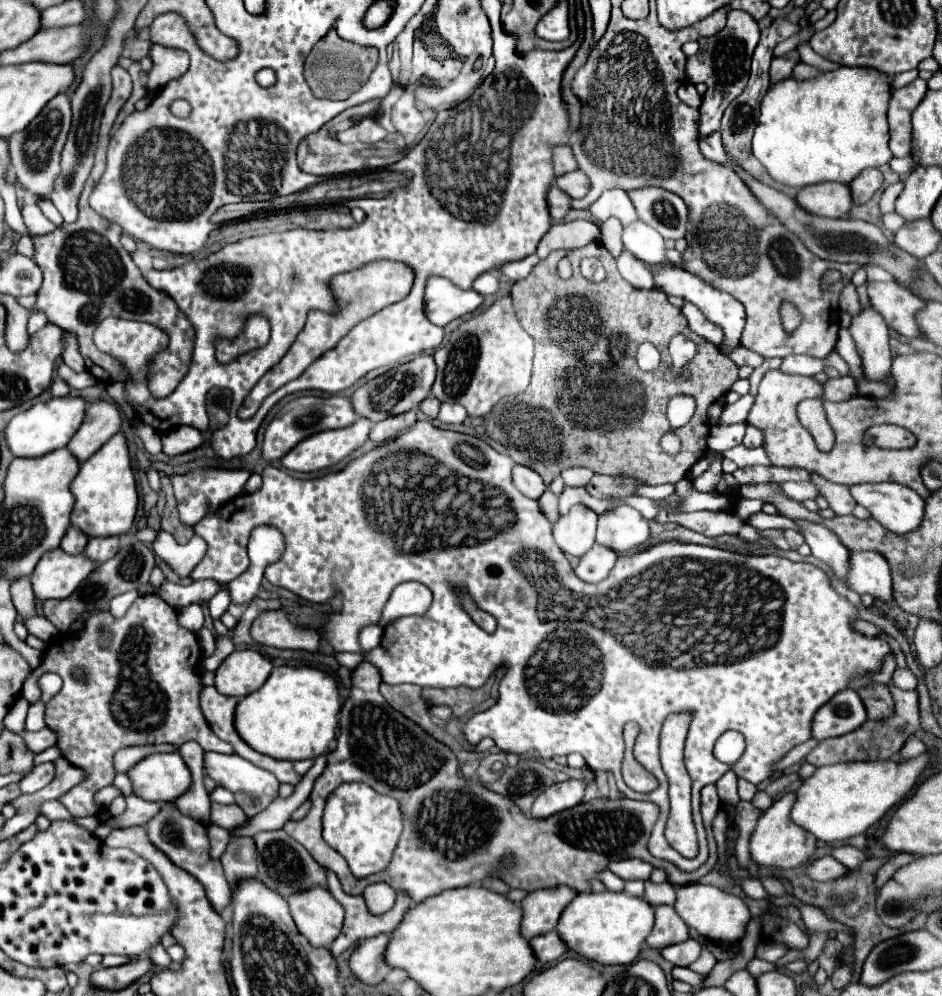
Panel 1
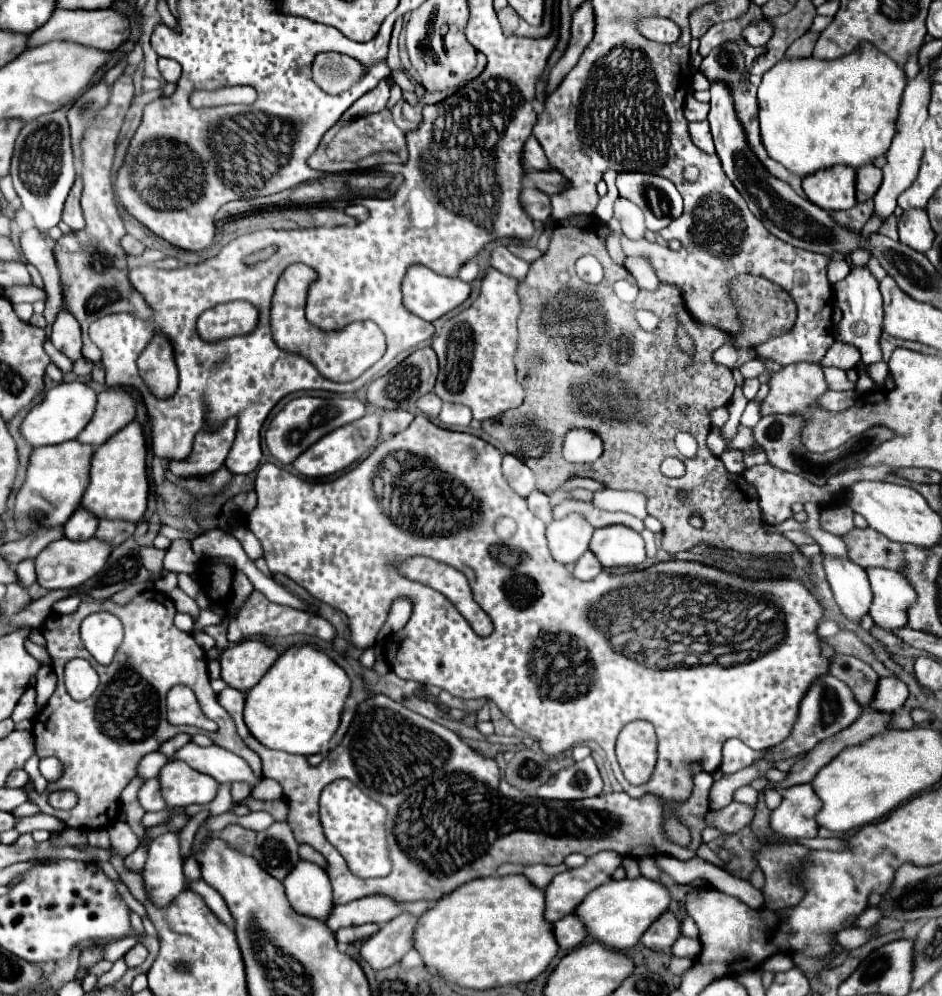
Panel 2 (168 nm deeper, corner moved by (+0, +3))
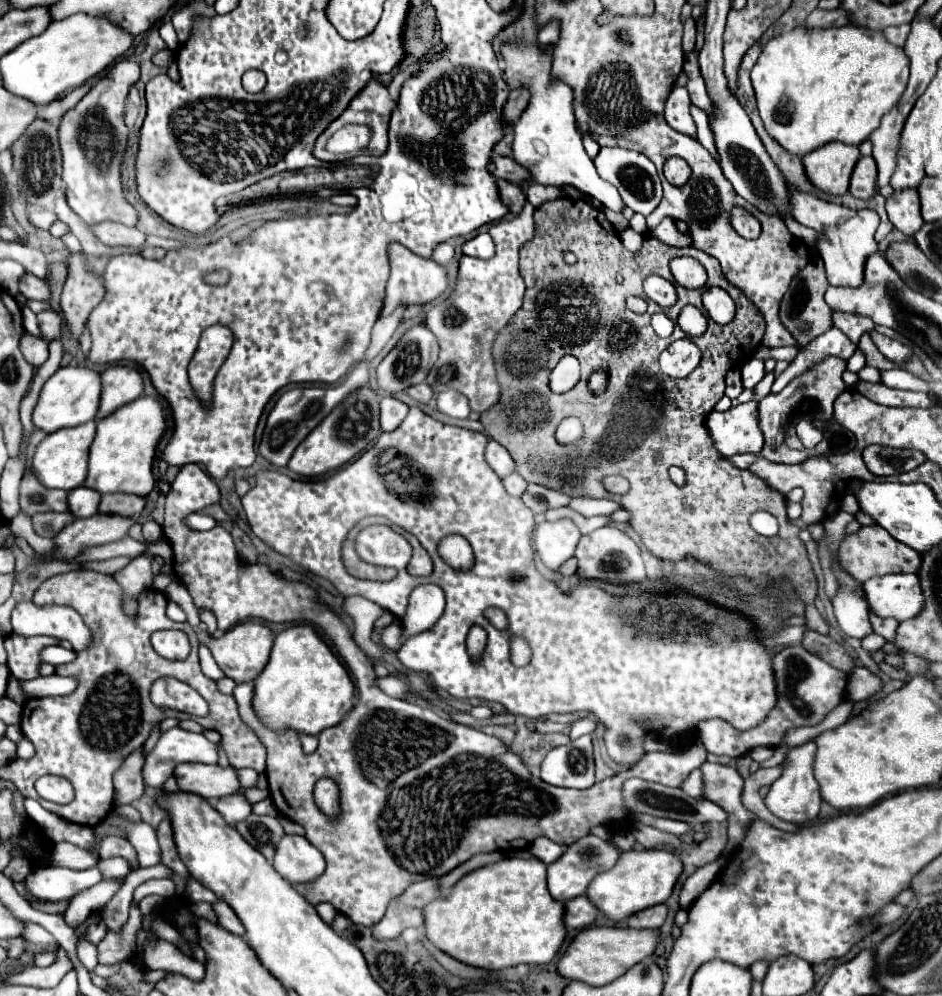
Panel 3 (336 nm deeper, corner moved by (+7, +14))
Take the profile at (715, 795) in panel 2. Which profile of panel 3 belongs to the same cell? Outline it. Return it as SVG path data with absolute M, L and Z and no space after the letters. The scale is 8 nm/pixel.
M693 770L693 774L683 782L683 786L681 786L681 790L685 792L685 794L689 794L689 796L693 796L693 798L701 798L703 796L703 788L705 788L705 784L703 784L703 774L701 774L701 770Z

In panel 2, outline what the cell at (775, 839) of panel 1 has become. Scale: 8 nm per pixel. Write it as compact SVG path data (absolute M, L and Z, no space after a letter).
M810 783L794 785L782 791L782 803L772 811L770 825L782 839L788 841L816 837L820 827L816 823L816 815L820 809L822 801Z

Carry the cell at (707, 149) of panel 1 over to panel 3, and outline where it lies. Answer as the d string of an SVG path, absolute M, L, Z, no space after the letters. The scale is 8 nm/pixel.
M685 86L673 88L673 92L665 104L665 120L669 122L671 128L679 130L681 134L697 138L697 126L689 114L689 104L691 104L691 100L689 100L687 88Z

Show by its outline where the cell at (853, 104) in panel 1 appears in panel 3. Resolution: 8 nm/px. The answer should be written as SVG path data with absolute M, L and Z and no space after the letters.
M851 24L827 30L795 28L785 32L763 48L759 60L751 70L757 108L767 134L771 134L771 138L775 138L775 142L779 142L785 150L791 150L791 154L799 156L805 156L829 142L859 146L875 128L879 128L883 114L891 112L891 108L897 106L907 88L907 78L909 60L903 48L889 44L883 32Z

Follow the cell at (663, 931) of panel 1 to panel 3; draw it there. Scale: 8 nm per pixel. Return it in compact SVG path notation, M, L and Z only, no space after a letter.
M657 904L633 914L627 920L627 924L629 928L637 928L637 930L659 930L665 924L665 918L667 918L667 906Z

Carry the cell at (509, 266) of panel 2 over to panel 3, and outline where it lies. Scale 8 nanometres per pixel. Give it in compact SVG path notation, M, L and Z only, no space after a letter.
M487 232L479 234L473 240L469 240L469 242L463 244L463 254L487 260L487 258L495 256L495 242L493 242L493 238Z

